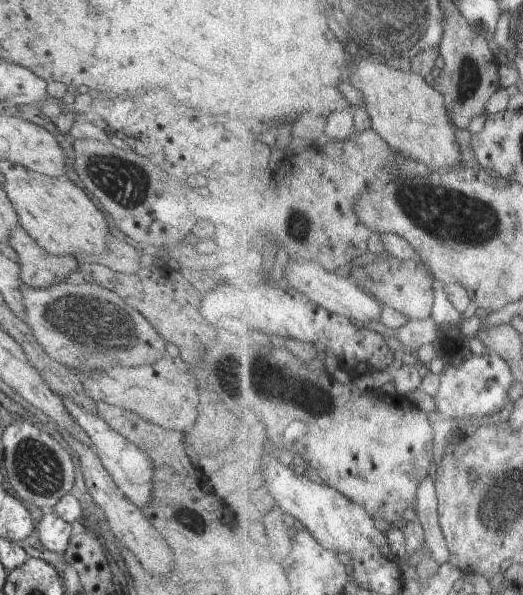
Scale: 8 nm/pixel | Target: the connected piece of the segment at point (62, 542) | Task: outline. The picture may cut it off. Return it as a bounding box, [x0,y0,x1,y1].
[38,511,72,555]

